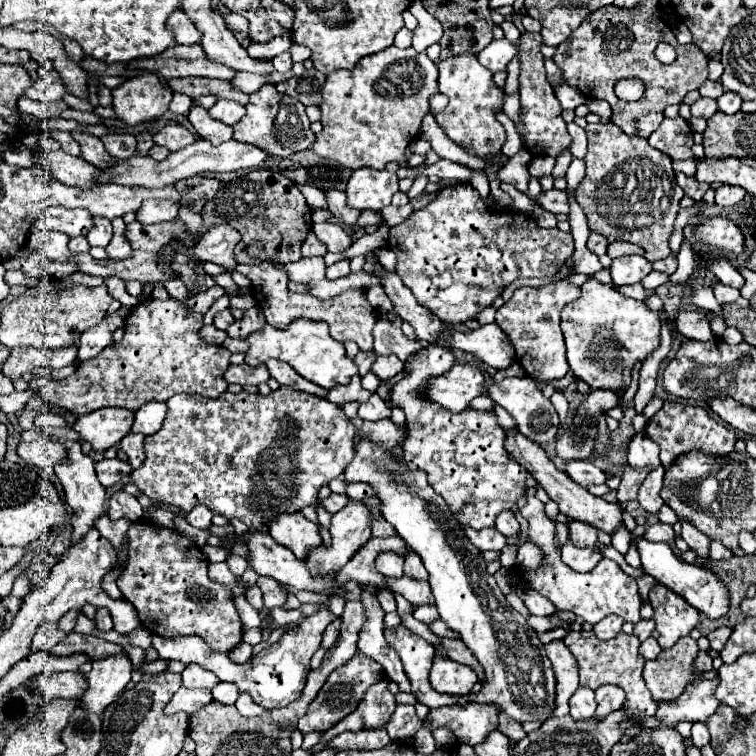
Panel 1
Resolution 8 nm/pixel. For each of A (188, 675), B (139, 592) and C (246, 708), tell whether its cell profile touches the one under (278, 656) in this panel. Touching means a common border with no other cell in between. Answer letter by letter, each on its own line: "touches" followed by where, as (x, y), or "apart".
A: touches (205, 669)
B: touches (191, 635)
C: touches (252, 699)

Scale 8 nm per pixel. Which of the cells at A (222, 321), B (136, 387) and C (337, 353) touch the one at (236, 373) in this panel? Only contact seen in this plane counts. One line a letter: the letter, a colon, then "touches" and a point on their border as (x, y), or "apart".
A: apart
B: touches (223, 375)
C: touches (252, 365)

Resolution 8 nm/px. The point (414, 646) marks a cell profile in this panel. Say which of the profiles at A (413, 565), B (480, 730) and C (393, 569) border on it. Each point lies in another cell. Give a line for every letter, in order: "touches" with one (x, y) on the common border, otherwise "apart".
A: apart
B: touches (443, 706)
C: apart

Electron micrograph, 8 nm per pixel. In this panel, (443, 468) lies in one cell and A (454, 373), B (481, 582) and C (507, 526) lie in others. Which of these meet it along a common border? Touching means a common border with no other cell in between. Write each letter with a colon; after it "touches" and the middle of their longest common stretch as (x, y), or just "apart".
A: touches (435, 402)
B: touches (435, 491)
C: touches (498, 513)

